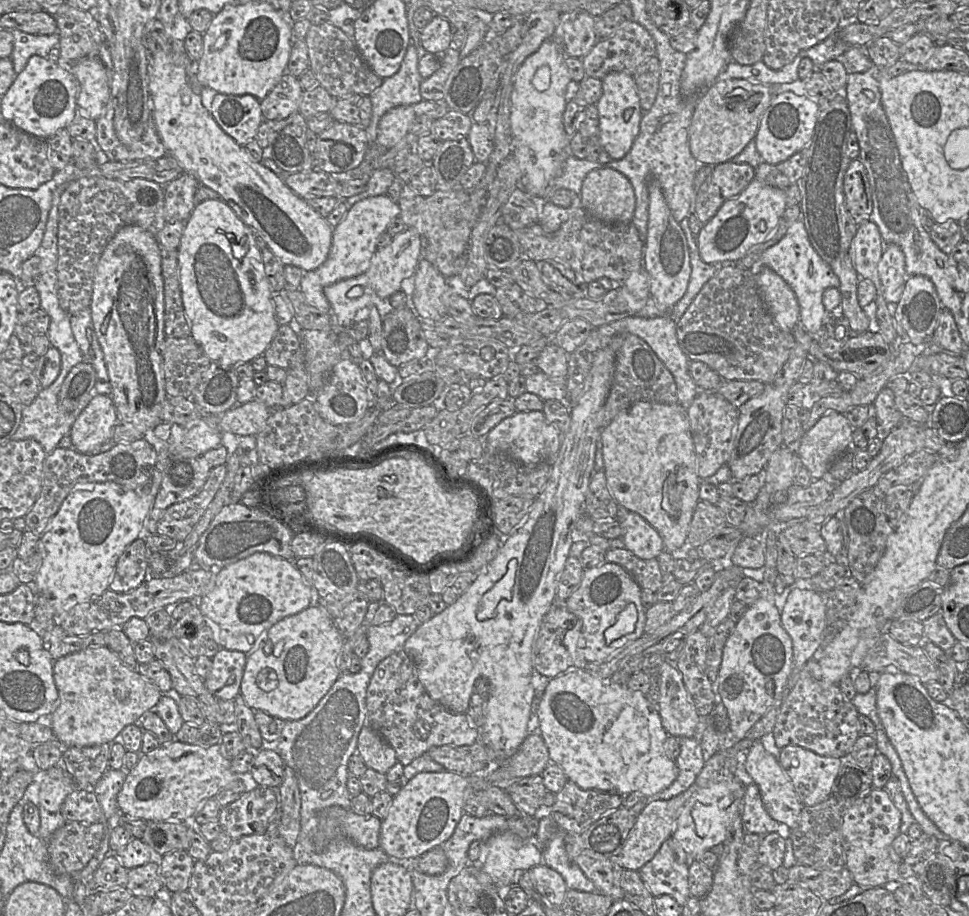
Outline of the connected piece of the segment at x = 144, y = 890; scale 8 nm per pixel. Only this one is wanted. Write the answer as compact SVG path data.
M155 861L132 868L128 872L126 888L133 896L156 898L156 893L162 887L160 865Z

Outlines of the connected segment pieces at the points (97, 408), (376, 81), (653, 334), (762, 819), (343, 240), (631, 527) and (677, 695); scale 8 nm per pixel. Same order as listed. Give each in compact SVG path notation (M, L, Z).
M94 395L76 418L69 433L73 447L90 454L110 440L118 417L110 395Z
M324 21L311 25L305 41L308 49L309 68L314 73L318 84L335 99L355 94L370 96L381 86L383 78L369 67L355 41L331 22Z
M626 315L609 325L615 329L615 334L634 334L650 346L674 377L677 386L678 403L688 410L698 393L698 388L689 373L690 361L680 348L677 339L677 322L670 316L646 318L639 315Z
M753 781L745 786L742 809L742 822L746 833L766 834L777 832L781 837L787 839L790 837L791 829L775 821L767 813L760 794L760 790Z
M387 194L367 197L354 203L347 210L342 221L333 229L331 248L326 261L315 270L303 272L299 289L306 301L323 313L332 314L324 288L365 273L378 249L377 242L380 236L387 229L390 221L397 216L400 216L398 203L393 202Z
M618 507L618 518L623 528L625 548L643 560L657 559L664 550L663 540L657 530L642 516L624 507Z
M663 661L660 666L658 713L668 735L693 737L701 717L687 691L676 665Z

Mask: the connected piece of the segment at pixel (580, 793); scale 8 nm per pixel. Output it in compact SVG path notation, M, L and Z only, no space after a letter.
M567 780L562 790L554 796L550 817L563 832L579 835L623 802L619 794L585 790L571 780Z

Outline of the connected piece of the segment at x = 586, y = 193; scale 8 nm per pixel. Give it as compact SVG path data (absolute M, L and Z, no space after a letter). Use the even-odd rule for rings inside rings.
M613 168L589 172L582 185L580 201L588 214L606 223L629 223L634 217L634 188L624 174Z

